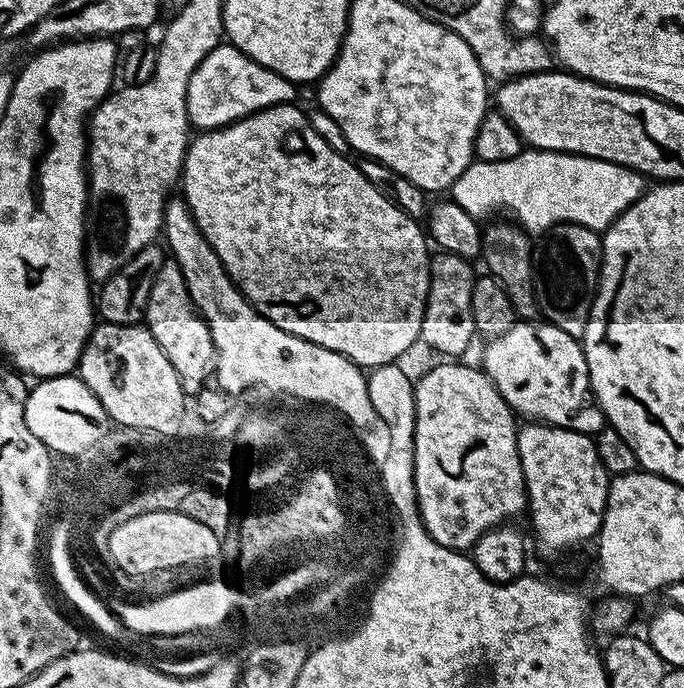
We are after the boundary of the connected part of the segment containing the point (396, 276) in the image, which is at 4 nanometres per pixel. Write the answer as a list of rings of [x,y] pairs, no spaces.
[[[295,103],[290,104],[275,104],[273,108],[263,108],[260,112],[255,112],[252,116],[247,116],[241,120],[235,120],[232,124],[226,125],[224,128],[214,128],[211,130],[201,131],[199,134],[191,137],[188,145],[188,153],[184,159],[184,171],[182,173],[182,188],[184,184],[184,193],[182,193],[182,199],[185,204],[188,205],[190,211],[192,211],[192,217],[194,222],[198,226],[198,230],[202,230],[202,234],[206,238],[206,242],[210,242],[210,246],[218,254],[218,258],[222,262],[222,266],[228,272],[228,276],[235,282],[236,287],[243,292],[244,297],[248,299],[249,304],[256,309],[257,312],[261,312],[270,322],[274,322],[274,326],[278,326],[282,330],[286,330],[290,334],[294,334],[298,338],[302,338],[306,342],[314,342],[318,346],[322,346],[326,350],[334,350],[338,354],[342,354],[346,358],[350,358],[358,367],[371,370],[382,366],[383,364],[395,364],[401,358],[400,355],[403,352],[408,352],[412,348],[412,343],[417,343],[420,340],[420,331],[422,330],[422,318],[424,317],[424,303],[428,297],[428,278],[430,275],[430,249],[429,241],[426,239],[426,232],[423,227],[420,228],[415,219],[409,216],[407,212],[404,212],[394,202],[387,200],[379,188],[375,184],[371,184],[369,180],[359,170],[359,167],[355,163],[351,164],[346,157],[340,152],[335,152],[322,137],[316,133],[316,128],[303,116],[302,113],[296,109]]]

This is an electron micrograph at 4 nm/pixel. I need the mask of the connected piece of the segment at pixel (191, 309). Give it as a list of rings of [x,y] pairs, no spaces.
[[[166,262],[162,270],[154,278],[154,286],[150,290],[150,298],[144,315],[146,326],[162,346],[162,354],[170,358],[170,366],[178,374],[185,394],[199,394],[205,391],[208,379],[213,379],[214,369],[218,363],[216,347],[212,341],[210,330],[188,293],[186,282],[182,278],[182,270],[174,262]]]

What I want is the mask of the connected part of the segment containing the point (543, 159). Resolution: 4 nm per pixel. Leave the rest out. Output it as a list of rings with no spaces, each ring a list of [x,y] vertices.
[[[521,150],[514,158],[502,162],[473,162],[453,182],[450,196],[458,206],[462,206],[462,210],[466,210],[466,214],[477,218],[492,216],[505,208],[516,215],[515,223],[529,234],[543,234],[553,224],[581,224],[590,230],[603,233],[645,191],[645,177],[614,162],[595,160],[589,156],[572,156],[568,152]]]

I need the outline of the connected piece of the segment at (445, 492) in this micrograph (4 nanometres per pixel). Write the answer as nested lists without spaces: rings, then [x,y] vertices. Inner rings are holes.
[[[464,362],[440,363],[444,364],[434,365],[421,380],[417,379],[414,384],[414,402],[416,403],[416,425],[414,426],[416,505],[420,511],[420,520],[430,534],[430,538],[434,538],[434,542],[438,542],[447,548],[468,550],[483,532],[489,532],[490,529],[511,521],[516,518],[512,516],[516,516],[520,511],[525,511],[528,508],[528,489],[524,487],[524,471],[522,470],[522,462],[518,454],[518,442],[516,441],[518,417],[506,402],[506,398],[502,398],[502,394],[498,394],[494,382],[490,382],[490,378],[479,367],[471,368],[468,364],[460,364]]]

